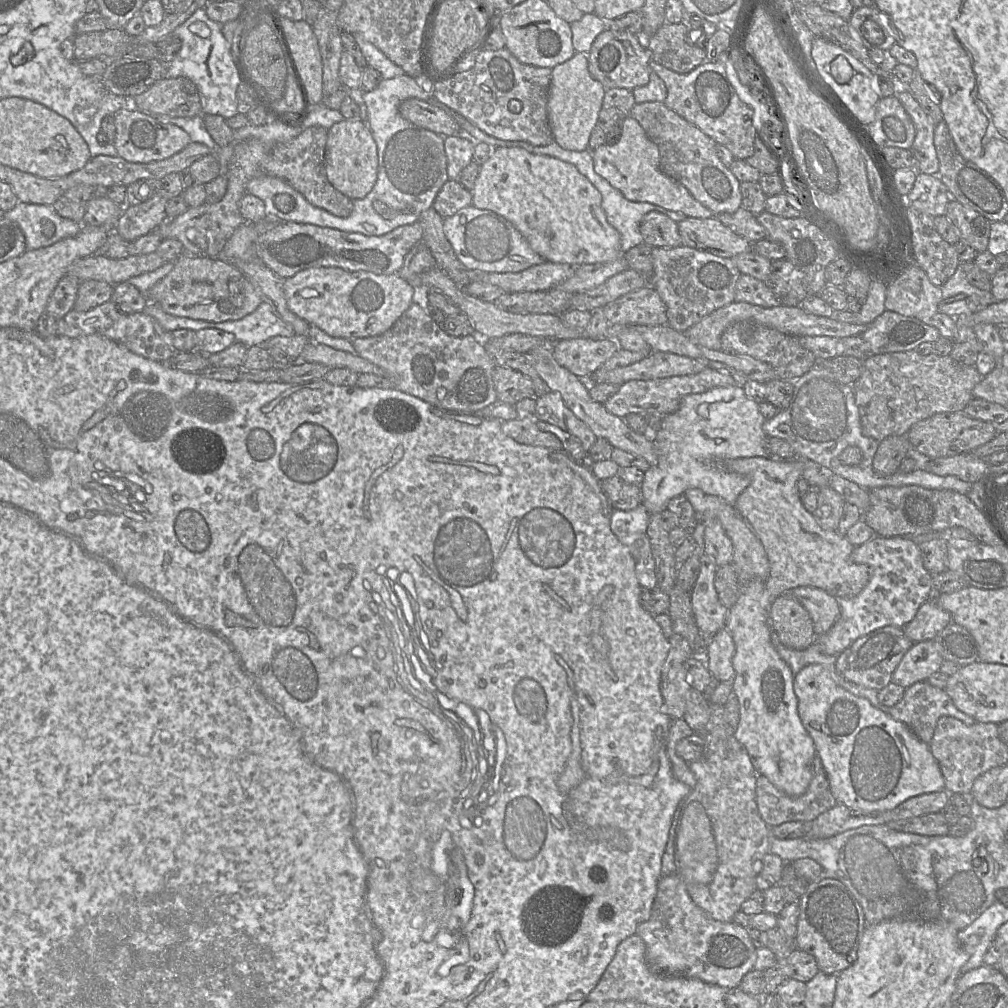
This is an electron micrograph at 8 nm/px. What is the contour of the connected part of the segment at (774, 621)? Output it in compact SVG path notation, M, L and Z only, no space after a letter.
M790 592L781 594L773 602L769 622L787 648L804 650L816 640L808 611Z

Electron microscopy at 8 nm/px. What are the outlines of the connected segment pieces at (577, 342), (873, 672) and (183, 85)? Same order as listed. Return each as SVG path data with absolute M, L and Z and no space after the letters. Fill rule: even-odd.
M578 337L555 341L553 356L561 366L579 378L588 379L618 349L613 338Z
M885 626L854 641L837 656L835 667L848 681L879 691L891 682L894 670L913 644L905 635L903 628Z
M186 77L163 78L134 98L137 109L149 115L194 117L203 114L198 89Z

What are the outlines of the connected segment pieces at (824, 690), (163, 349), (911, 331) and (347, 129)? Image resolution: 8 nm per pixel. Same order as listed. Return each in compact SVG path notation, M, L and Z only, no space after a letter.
M810 664L802 668L794 675L793 689L798 699L800 719L814 741L837 803L857 813L880 812L892 810L913 796L945 789L943 774L928 744L903 722L875 708L867 699L857 697L839 686L826 666Z
M111 300L84 312L71 309L57 322L57 335L59 336L79 338L100 334L123 345L129 351L150 360L166 361L177 353L171 341L172 331L165 330L156 319L144 312L132 314L121 312Z
M885 310L861 334L872 355L915 350L923 342L935 343L940 336L934 326L890 310Z
M344 119L328 129L325 172L335 189L352 200L364 198L378 176L378 149L372 132L362 120Z

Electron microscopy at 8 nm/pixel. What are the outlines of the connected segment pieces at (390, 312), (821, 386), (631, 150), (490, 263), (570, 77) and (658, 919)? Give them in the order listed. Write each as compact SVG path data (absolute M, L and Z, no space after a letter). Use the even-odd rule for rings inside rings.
M311 267L297 272L292 277L286 278L283 281L284 294L288 308L301 319L308 322L310 325L315 325L330 336L337 338L345 338L350 341L356 338L373 337L386 332L398 318L410 307L410 305L418 300L421 293L414 288L408 281L397 274L381 275L367 271L346 271L339 267Z
M817 359L808 372L793 381L793 395L788 407L780 410L773 418L765 420L762 428L768 438L776 437L788 442L795 453L795 458L812 460L867 490L886 486L917 485L968 495L973 486L973 483L953 475L939 476L926 471L930 458L913 447L908 450L907 457L915 461L917 469L910 473L898 471L889 476L878 475L873 469L873 459L880 442L863 433L852 385L836 381L830 371L817 366ZM848 446L860 448L862 461L858 465L848 466L840 462L839 455Z
M629 115L622 123L622 133L618 143L597 147L592 151L592 157L595 172L630 201L652 203L692 218L714 216L714 213L698 202L684 185L661 171L657 145L647 136L639 122Z
M473 204L444 218L443 231L457 258L469 271L517 273L545 262L511 222L493 211L478 209Z
M577 52L571 59L552 69L547 112L554 141L560 147L579 152L589 149L590 135L598 122L605 91L589 72L588 54Z
M676 874L661 877L651 916L638 926L636 934L645 943L649 969L661 977L699 979L731 990L739 987L743 977L754 969L756 948L749 929L710 917L693 902Z

